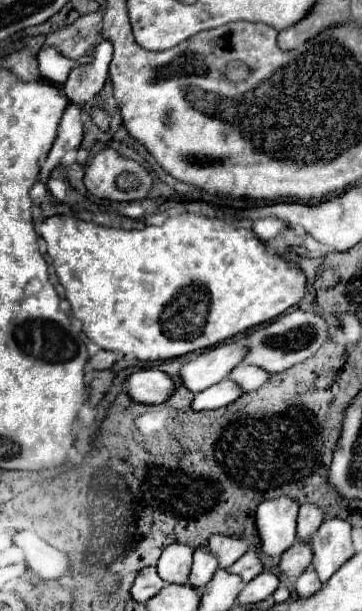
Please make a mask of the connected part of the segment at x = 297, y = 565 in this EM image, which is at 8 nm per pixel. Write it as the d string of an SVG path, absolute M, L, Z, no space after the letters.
M297 541L291 549L287 549L279 559L279 569L285 573L291 581L297 579L309 565L311 565L311 547L307 543Z

